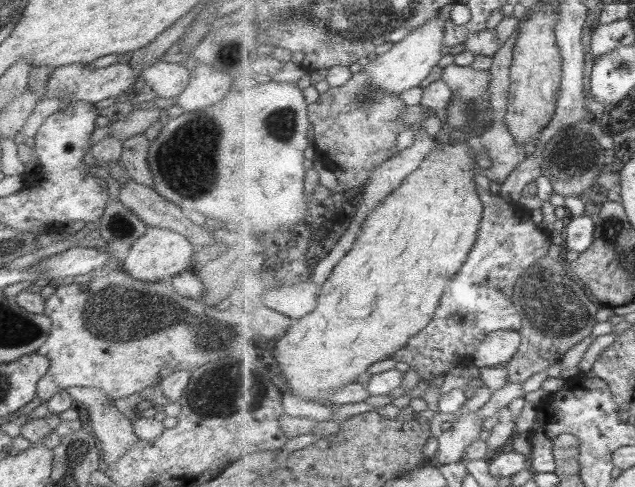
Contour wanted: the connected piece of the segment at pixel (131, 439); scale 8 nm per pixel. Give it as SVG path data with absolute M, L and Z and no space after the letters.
M71 386L67 387L67 392L71 397L81 403L86 408L90 418L95 439L98 441L101 449L103 466L113 466L129 448L139 442L139 437L135 435L133 423L111 403L111 398L97 387Z

